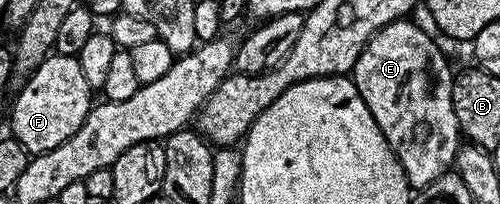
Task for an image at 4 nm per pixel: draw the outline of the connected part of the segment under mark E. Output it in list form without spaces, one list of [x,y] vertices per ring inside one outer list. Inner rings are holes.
[[[412,18],[387,24],[359,53],[351,78],[359,89],[375,125],[387,137],[410,188],[431,185],[454,166],[459,146],[457,118],[451,101],[454,68],[449,68],[441,47]]]

